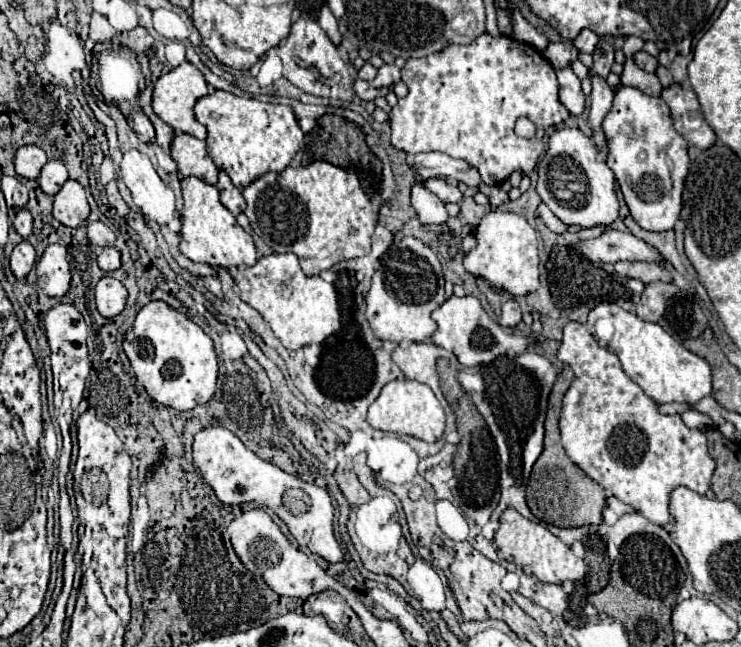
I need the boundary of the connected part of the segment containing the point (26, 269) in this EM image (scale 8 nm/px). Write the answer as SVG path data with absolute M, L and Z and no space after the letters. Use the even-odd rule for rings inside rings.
M28 241L18 243L10 255L10 269L16 275L16 279L24 279L34 267L34 263L36 263L34 247Z

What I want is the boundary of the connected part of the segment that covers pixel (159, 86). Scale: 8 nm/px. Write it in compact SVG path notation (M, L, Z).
M184 61L180 67L172 69L170 73L162 75L158 81L156 81L156 87L154 87L154 95L152 95L152 107L154 107L154 113L164 121L168 123L174 131L182 131L182 133L188 133L192 137L198 137L198 139L206 139L206 127L200 125L194 117L194 105L200 97L206 97L208 95L208 83L204 79L204 75L188 61Z

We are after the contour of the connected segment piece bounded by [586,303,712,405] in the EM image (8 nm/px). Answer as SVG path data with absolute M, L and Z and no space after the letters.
M600 303L590 311L586 329L596 337L600 347L618 355L624 373L656 403L694 405L712 395L710 365L702 357L676 343L660 325L642 321L638 315L632 315L614 303Z

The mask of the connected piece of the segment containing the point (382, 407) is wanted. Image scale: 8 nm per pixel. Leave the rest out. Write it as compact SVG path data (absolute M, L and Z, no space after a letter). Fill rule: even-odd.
M410 379L390 381L382 389L380 397L368 409L368 423L374 429L390 431L390 433L398 433L398 435L410 435L410 437L422 439L426 443L436 443L438 439L442 439L444 421L446 421L444 409L440 405L440 401L436 399L436 395L432 393L432 389L424 383L410 381Z

